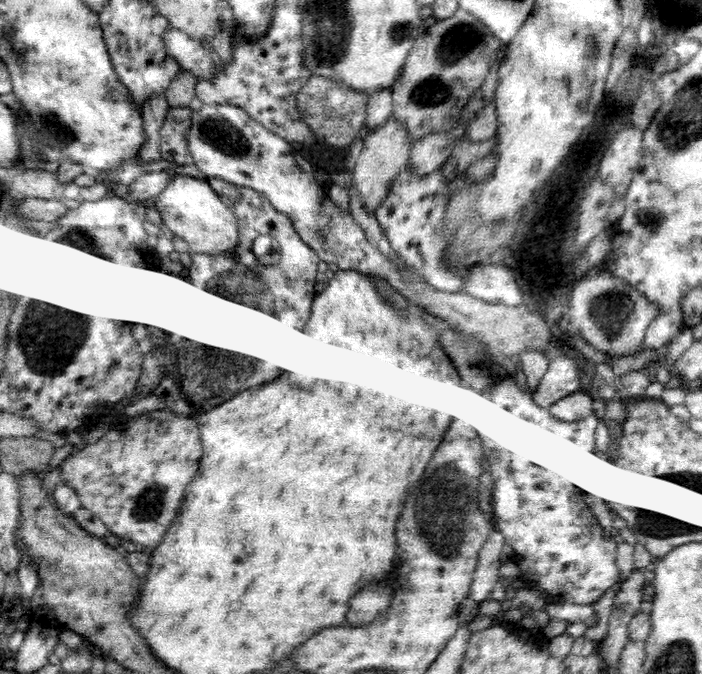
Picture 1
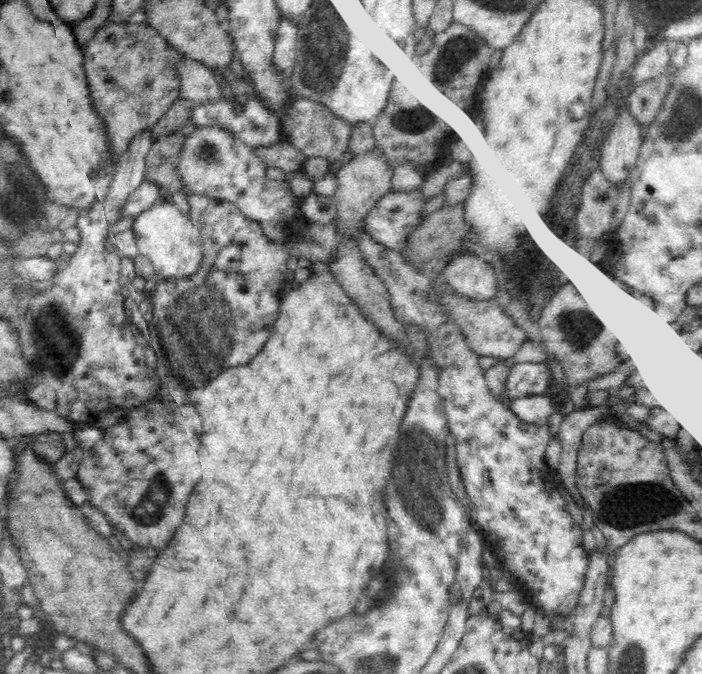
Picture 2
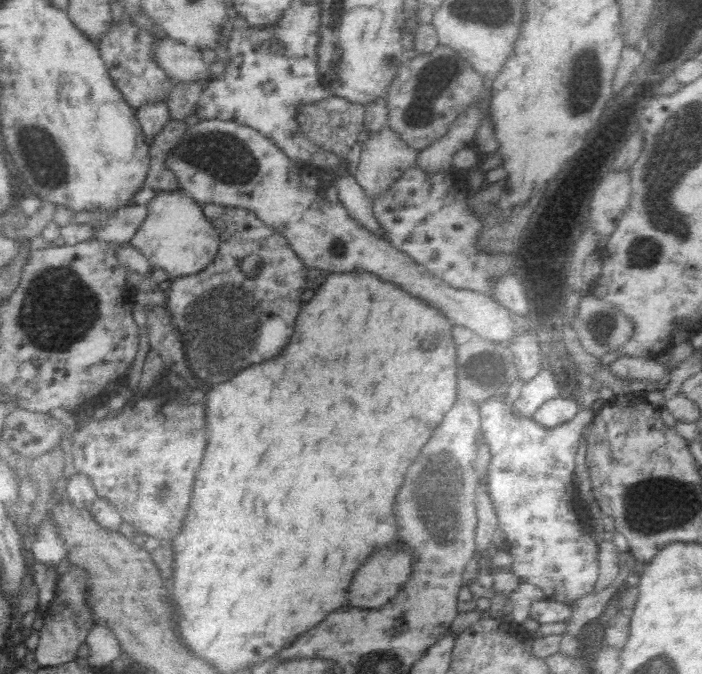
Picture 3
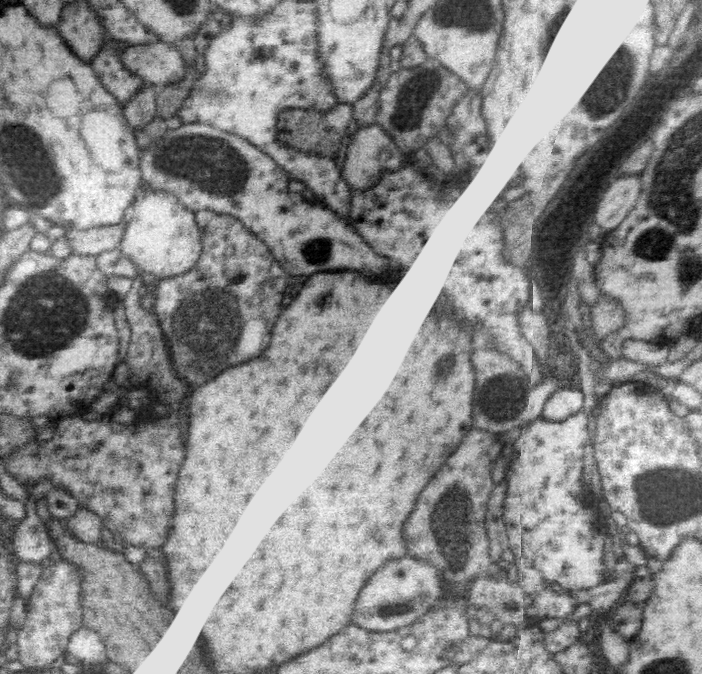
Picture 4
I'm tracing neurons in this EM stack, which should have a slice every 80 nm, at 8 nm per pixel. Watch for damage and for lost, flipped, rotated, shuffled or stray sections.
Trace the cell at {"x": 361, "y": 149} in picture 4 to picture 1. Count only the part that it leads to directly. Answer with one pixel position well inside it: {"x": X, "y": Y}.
{"x": 387, "y": 151}

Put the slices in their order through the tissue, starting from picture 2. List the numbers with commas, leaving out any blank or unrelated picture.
2, 1, 3, 4

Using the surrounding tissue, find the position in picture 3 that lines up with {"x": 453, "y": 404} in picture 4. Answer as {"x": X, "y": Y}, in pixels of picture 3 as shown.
{"x": 438, "y": 378}

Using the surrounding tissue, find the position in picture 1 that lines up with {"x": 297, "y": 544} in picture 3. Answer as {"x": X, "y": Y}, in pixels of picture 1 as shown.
{"x": 285, "y": 559}

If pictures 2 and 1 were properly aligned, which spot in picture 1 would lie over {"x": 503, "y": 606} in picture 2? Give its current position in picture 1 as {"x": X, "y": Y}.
{"x": 522, "y": 614}

